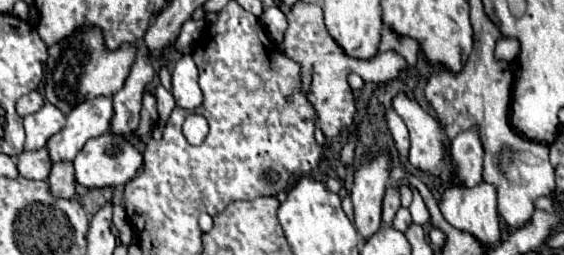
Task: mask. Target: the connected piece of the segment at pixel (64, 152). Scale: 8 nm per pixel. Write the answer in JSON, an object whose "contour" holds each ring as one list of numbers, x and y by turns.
{"contour":[[95,97,77,105,67,115,67,125,49,139,51,161,73,161,81,151,87,139,99,137,109,131,113,119,113,101,111,97]]}

